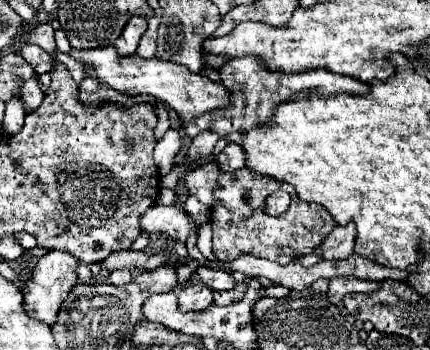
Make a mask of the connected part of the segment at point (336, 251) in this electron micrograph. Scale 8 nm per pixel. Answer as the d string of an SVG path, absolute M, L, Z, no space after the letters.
M354 224L336 226L322 242L322 254L326 260L344 260L354 252L356 228Z

